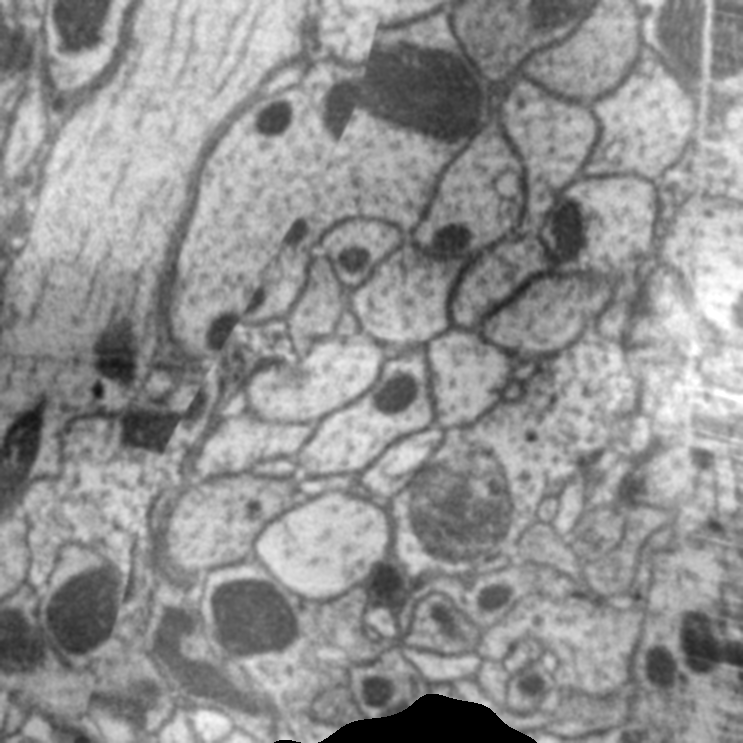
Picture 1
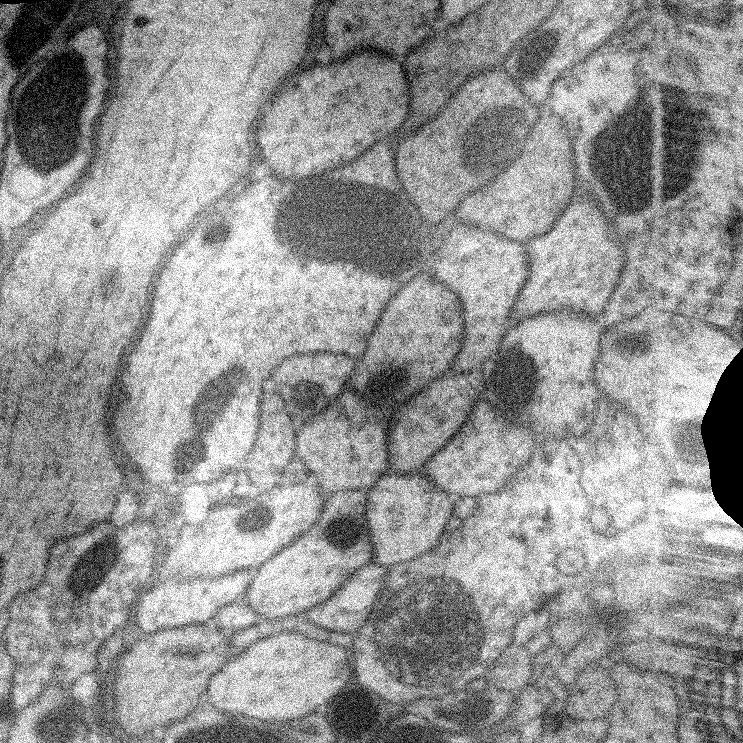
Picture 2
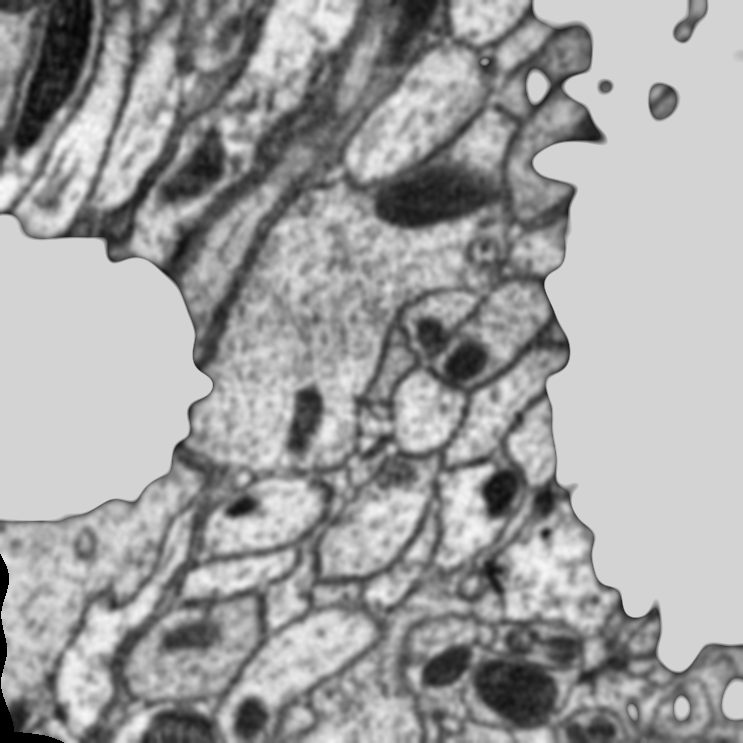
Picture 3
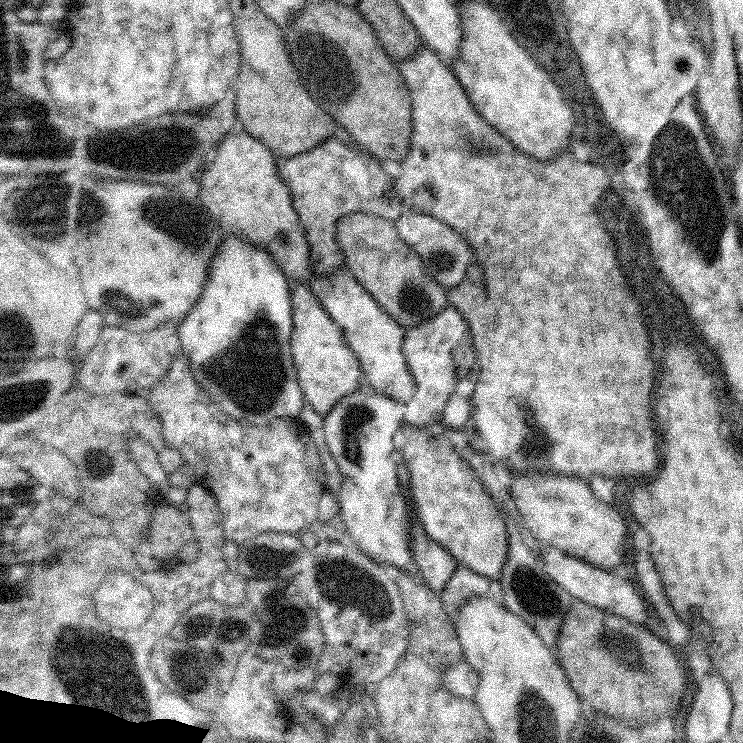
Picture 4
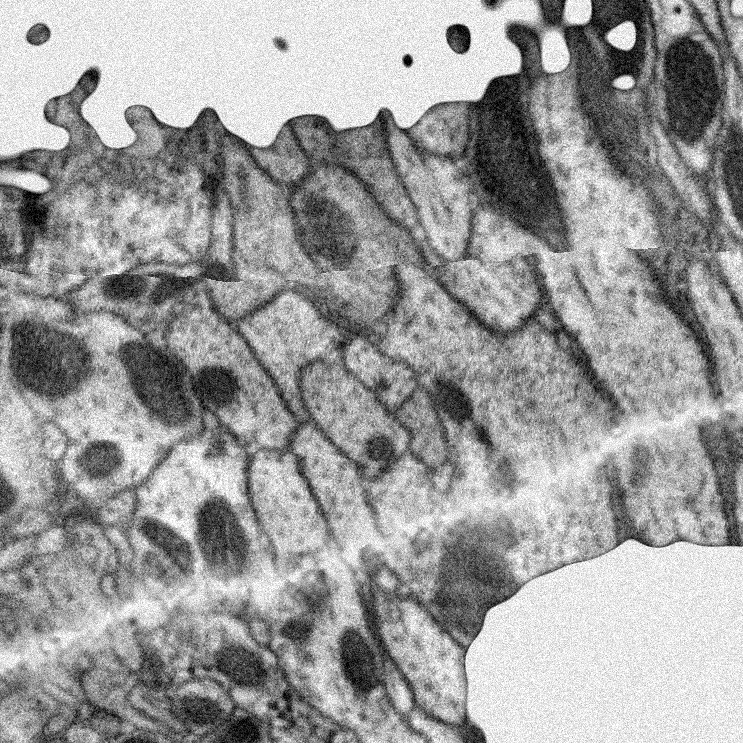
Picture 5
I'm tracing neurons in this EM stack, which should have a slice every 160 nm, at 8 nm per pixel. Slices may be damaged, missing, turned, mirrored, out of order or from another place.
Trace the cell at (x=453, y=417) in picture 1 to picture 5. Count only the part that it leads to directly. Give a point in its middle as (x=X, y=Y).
(x=320, y=632)

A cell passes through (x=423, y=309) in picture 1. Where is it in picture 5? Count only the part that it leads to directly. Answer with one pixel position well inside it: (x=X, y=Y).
(x=400, y=498)

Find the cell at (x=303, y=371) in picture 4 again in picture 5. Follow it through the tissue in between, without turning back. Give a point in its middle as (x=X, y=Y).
(x=287, y=512)

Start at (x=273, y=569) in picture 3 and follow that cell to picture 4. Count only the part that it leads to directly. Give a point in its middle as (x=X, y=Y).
(x=611, y=591)

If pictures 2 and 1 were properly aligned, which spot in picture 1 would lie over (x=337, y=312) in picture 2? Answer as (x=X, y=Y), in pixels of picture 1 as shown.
(x=381, y=180)

